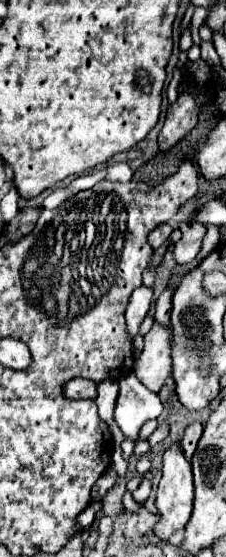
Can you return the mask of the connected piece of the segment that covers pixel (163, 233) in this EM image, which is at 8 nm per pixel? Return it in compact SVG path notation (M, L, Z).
M161 223L159 227L155 227L151 233L149 233L149 245L153 247L153 249L159 249L161 245L165 245L167 243L167 239L169 239L169 233L171 233L173 229L167 225L167 223Z

